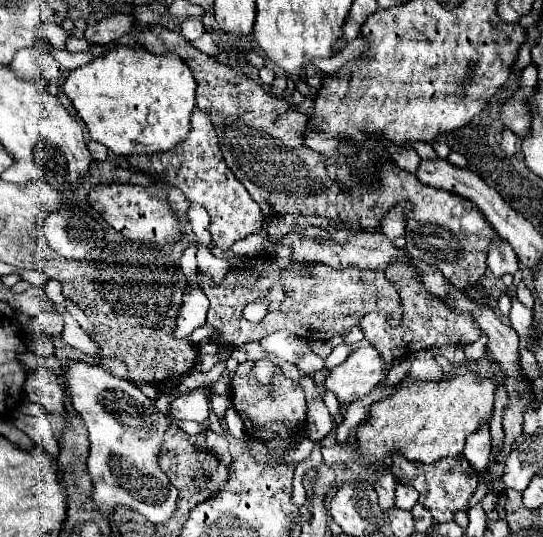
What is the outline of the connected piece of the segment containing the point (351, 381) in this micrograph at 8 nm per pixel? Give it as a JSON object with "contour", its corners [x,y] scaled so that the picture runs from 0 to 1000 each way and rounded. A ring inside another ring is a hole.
{"contour":[[[661,646],[643,669],[610,687],[599,706],[599,721],[613,728],[628,754],[643,754],[654,743],[672,739],[702,706],[709,706],[716,687],[702,657],[691,646]]]}

